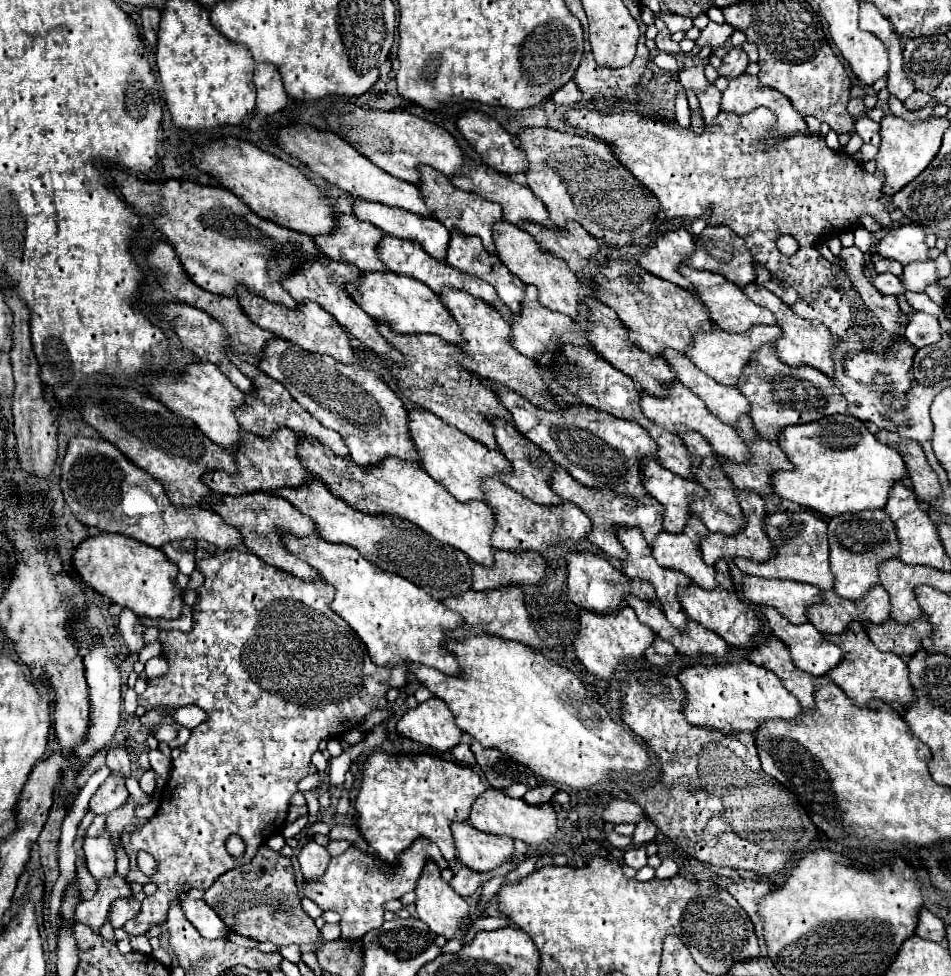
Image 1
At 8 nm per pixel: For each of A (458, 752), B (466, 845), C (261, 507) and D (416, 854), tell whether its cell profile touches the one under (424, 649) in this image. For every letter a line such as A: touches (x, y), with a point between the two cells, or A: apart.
A: apart
B: apart
C: touches (295, 554)
D: apart

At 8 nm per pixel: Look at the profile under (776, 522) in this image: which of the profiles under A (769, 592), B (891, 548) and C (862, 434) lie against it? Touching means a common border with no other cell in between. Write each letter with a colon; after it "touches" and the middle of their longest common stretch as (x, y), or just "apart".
A: touches (785, 579)
B: touches (828, 554)
C: touches (816, 513)

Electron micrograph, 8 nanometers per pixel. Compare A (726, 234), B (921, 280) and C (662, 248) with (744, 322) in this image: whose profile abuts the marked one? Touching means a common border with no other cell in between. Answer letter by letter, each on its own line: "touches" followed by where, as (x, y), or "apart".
A: touches (714, 272)
B: apart
C: touches (682, 274)

